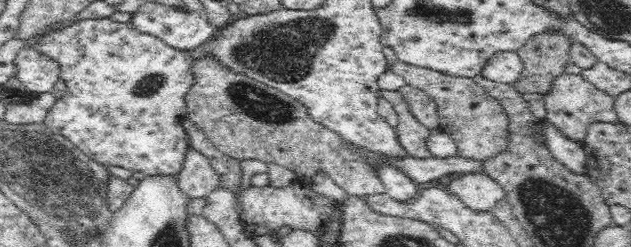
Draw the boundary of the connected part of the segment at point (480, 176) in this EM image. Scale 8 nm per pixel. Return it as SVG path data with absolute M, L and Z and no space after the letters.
M485 172L463 173L463 176L450 180L446 188L473 210L491 211L497 202L505 200L501 185Z

